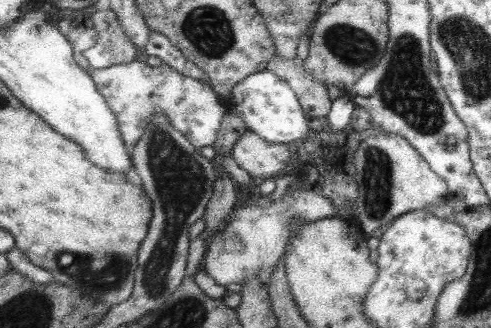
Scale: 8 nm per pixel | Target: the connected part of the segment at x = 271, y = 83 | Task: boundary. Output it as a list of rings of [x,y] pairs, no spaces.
[[[268,69],[240,81],[223,104],[227,106],[227,110],[236,111],[244,119],[244,124],[247,124],[250,132],[258,133],[272,144],[300,143],[312,133],[308,127],[307,113],[304,112],[294,89],[283,77],[276,76],[276,73]]]

